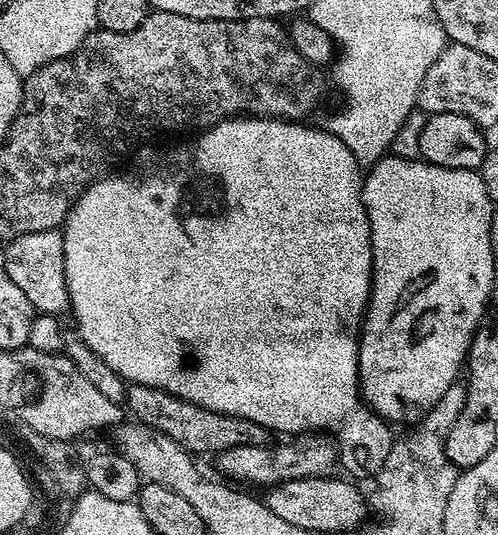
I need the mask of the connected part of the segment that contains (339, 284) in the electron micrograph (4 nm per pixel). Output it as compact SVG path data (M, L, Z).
M236 116L234 118L226 118L223 122L218 122L216 126L202 131L198 136L195 136L199 138L193 139L192 142L183 142L180 146L171 146L167 151L140 149L134 155L134 158L136 157L135 167L132 170L125 171L124 174L109 175L110 173L108 173L106 176L96 178L72 202L71 210L67 213L61 227L69 314L75 317L76 327L74 326L74 329L79 337L82 338L84 344L93 352L97 352L97 356L101 356L101 360L105 360L105 364L109 364L109 368L113 368L113 372L121 375L124 382L128 384L158 386L159 389L167 390L170 394L182 398L185 402L192 402L201 408L207 408L213 412L221 412L229 416L253 420L269 431L278 432L280 430L281 433L287 434L283 436L298 436L308 432L330 432L337 439L337 454L342 461L344 458L351 466L372 466L372 468L378 468L383 465L385 456L389 456L393 433L391 434L392 427L387 419L375 413L367 405L366 401L361 397L359 389L359 335L361 319L364 317L367 303L371 297L371 276L373 273L371 265L371 225L367 215L367 206L363 202L363 180L365 174L361 169L361 163L353 156L353 152L349 152L349 148L345 148L345 144L341 144L341 140L337 136L333 136L330 130L326 128L318 130L315 126L302 126L303 124L299 120L268 118L266 116Z

